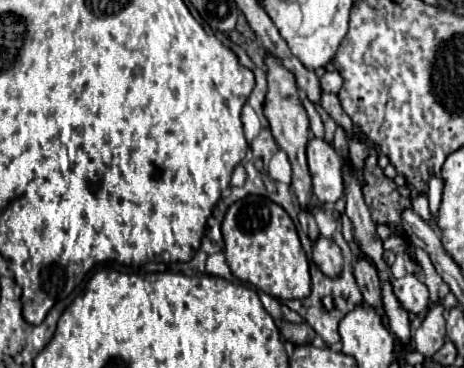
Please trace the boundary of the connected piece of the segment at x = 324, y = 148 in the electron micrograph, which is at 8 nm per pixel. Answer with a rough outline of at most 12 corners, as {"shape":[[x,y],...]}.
{"shape":[[324,139],[306,153],[322,205],[344,195],[340,155]]}

